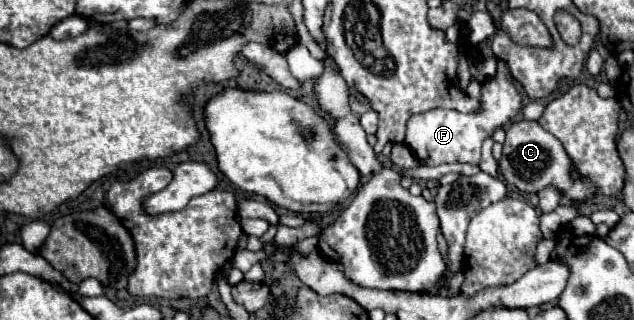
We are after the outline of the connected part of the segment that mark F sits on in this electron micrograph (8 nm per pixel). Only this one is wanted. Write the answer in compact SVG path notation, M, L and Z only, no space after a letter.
M498 63L498 71L492 79L482 85L482 107L478 113L458 113L450 109L432 109L426 113L412 115L406 123L404 143L416 153L416 157L424 165L440 165L440 163L480 163L480 145L486 137L494 133L494 129L512 121L520 113L520 93L516 91L508 69L504 63Z

